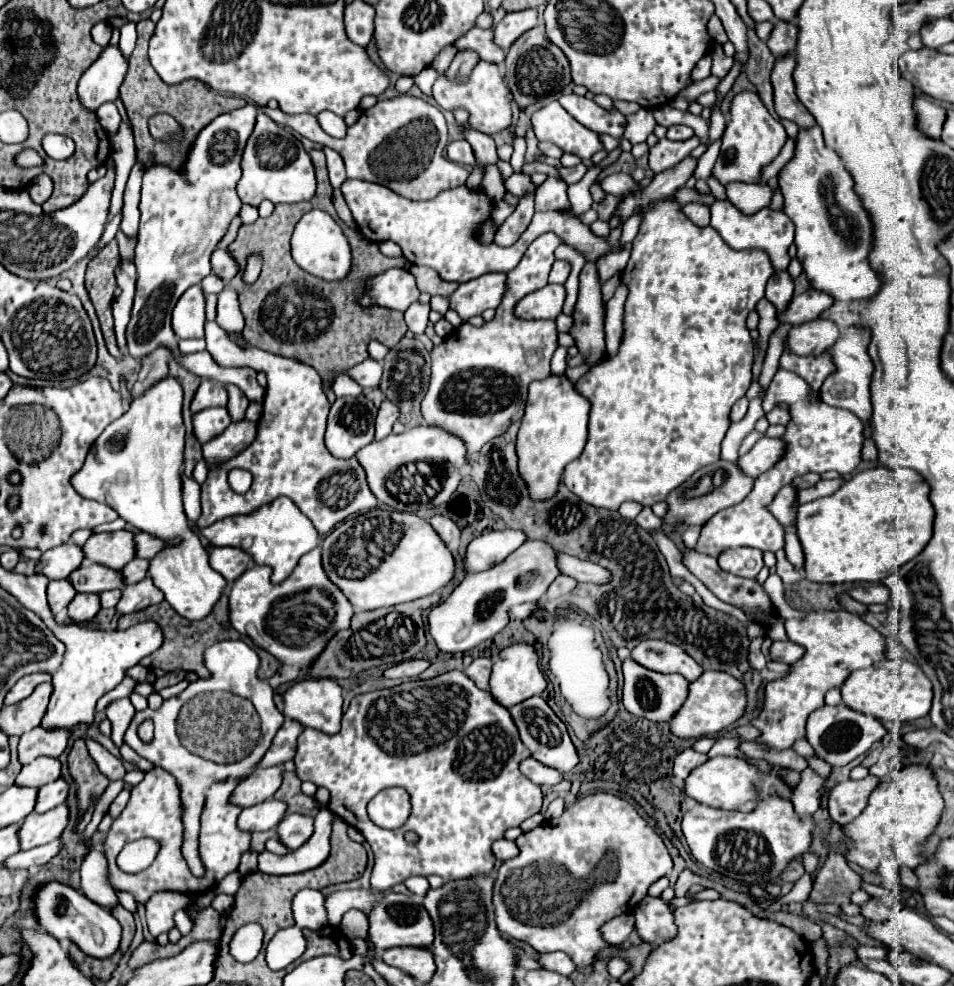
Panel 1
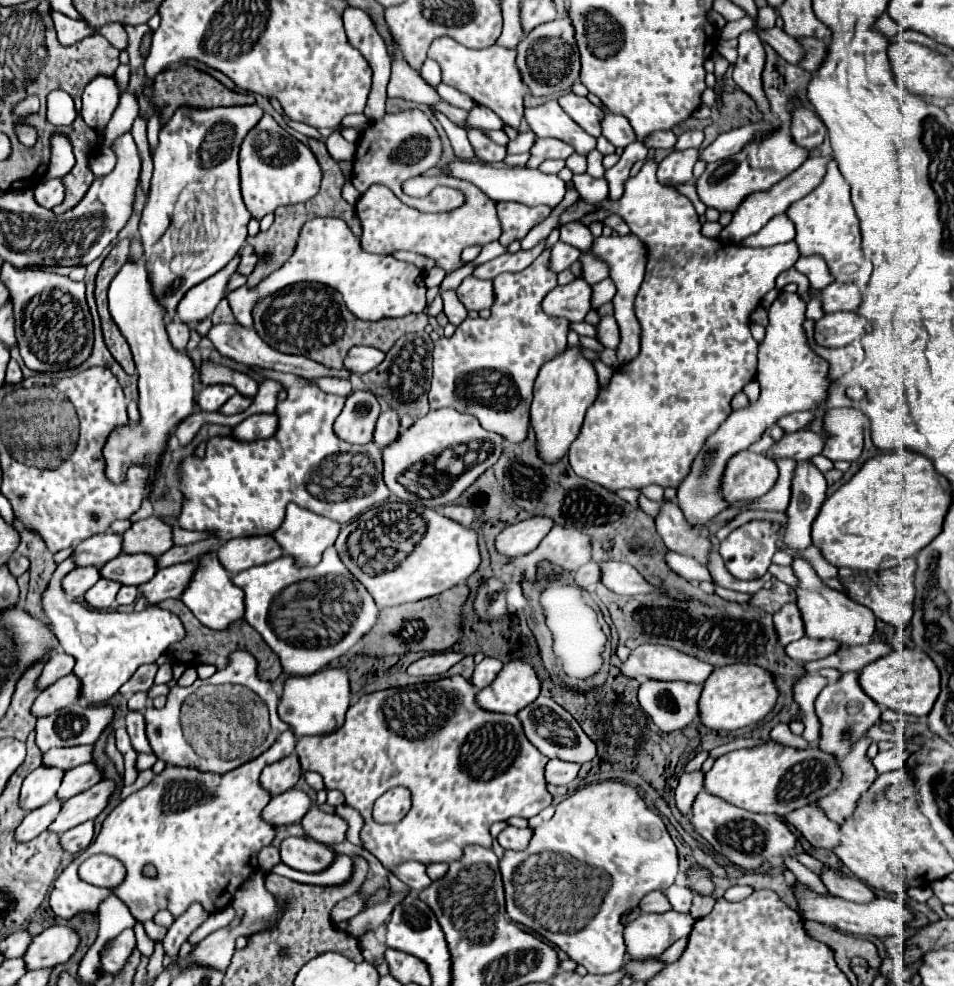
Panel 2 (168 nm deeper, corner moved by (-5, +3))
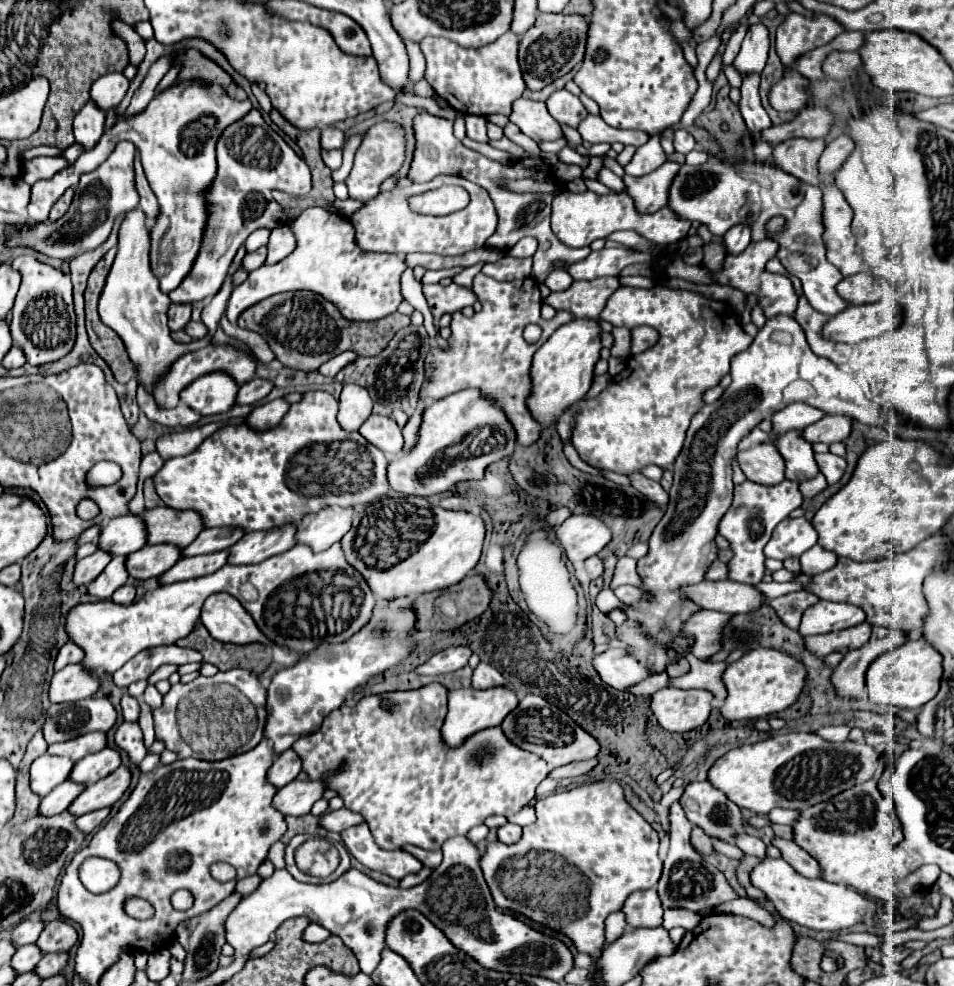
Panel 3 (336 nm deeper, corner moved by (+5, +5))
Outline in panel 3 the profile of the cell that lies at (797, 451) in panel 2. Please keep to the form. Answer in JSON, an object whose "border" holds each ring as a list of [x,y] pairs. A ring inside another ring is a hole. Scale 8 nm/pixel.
{"border":[[[826,415],[820,421],[802,429],[802,439],[808,443],[836,443],[850,433],[850,417],[846,415]]]}

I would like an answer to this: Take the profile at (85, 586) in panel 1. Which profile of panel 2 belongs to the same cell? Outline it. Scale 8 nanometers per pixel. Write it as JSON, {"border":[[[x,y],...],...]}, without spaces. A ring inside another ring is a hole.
{"border":[[[148,553],[120,555],[100,567],[102,577],[118,581],[122,585],[142,585],[156,575],[156,557]]]}

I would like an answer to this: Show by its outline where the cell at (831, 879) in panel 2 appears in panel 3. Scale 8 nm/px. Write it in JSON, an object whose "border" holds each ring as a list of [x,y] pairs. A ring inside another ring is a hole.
{"border":[[[774,839],[774,845],[782,851],[782,857],[804,877],[808,879],[822,879],[822,869],[820,869],[820,863],[810,857],[804,849],[800,849],[794,841],[784,841],[784,839]]]}

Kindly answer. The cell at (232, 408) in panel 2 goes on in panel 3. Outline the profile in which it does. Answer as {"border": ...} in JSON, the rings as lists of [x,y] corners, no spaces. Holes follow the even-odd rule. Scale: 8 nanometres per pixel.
{"border":[[[252,379],[248,383],[244,383],[238,393],[236,393],[236,405],[254,405],[260,399],[264,399],[270,391],[272,391],[272,383],[266,379]]]}

